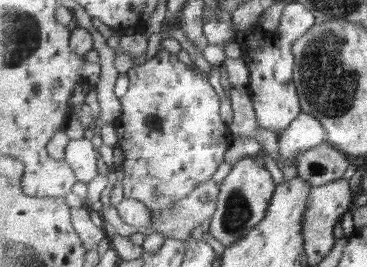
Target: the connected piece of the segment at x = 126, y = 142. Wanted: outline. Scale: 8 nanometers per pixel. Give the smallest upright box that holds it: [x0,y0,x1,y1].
[116,49,235,212]

